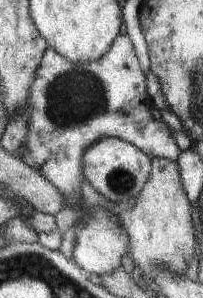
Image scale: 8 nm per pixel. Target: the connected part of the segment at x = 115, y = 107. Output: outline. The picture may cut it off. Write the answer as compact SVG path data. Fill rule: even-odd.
M118 34L111 42L110 49L98 60L87 63L73 63L53 48L47 48L42 66L38 69L30 96L19 114L27 116L27 136L24 142L26 153L22 162L53 182L54 186L77 207L80 202L80 186L83 182L83 157L89 146L101 138L122 139L125 143L142 151L150 160L161 158L174 162L180 156L179 148L173 139L173 132L156 114L148 96L144 73L141 71L131 42L125 34Z

